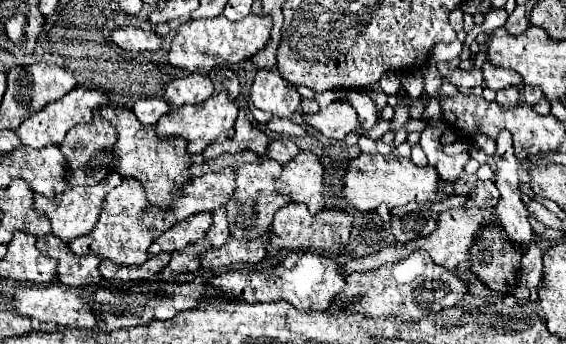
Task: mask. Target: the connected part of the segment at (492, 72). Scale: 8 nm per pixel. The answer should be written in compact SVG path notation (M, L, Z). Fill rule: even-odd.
M489 61L483 63L481 71L483 71L483 77L485 77L485 85L493 91L499 91L507 85L517 85L517 87L523 85L521 75L517 75L515 71L505 71L501 67L493 67Z

